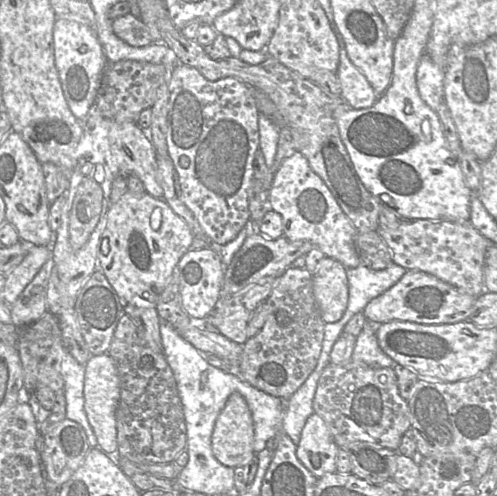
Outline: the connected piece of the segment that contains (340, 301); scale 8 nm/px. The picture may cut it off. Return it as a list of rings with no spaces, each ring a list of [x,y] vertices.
[[[325,256],[313,274],[313,293],[325,323],[335,323],[343,316],[349,300],[347,268]]]

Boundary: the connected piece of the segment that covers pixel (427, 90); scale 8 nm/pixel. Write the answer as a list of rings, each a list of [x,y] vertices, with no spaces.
[[[424,53],[416,72],[417,88],[421,99],[435,112],[444,90],[444,77],[445,69]]]

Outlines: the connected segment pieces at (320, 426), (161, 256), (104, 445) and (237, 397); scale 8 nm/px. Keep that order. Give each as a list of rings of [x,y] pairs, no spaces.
[[[314,412],[308,417],[296,446],[298,459],[317,478],[336,472],[339,447],[335,444],[325,421],[317,413]]]
[[[126,191],[110,206],[107,224],[98,245],[97,270],[102,271],[120,300],[154,306],[171,275],[194,240],[187,223],[164,199],[148,193]]]
[[[104,353],[92,355],[84,367],[84,410],[96,435],[97,447],[106,454],[117,454],[116,409],[120,397],[120,385],[115,364],[109,355]]]
[[[233,392],[217,417],[211,448],[223,465],[235,468],[254,458],[254,424],[251,411],[241,394]]]

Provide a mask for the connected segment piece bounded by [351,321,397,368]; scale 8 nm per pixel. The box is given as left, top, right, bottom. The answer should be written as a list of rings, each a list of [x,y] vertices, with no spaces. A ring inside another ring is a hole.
[[[366,321],[363,330],[356,338],[351,360],[364,362],[373,368],[394,368],[397,364],[379,346],[377,329],[379,324]]]

